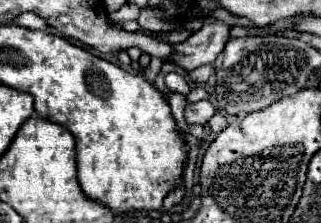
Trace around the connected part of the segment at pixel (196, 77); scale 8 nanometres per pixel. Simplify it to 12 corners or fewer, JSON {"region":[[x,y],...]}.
{"region":[[212,64],[200,66],[188,74],[192,82],[206,84],[214,74]]}

